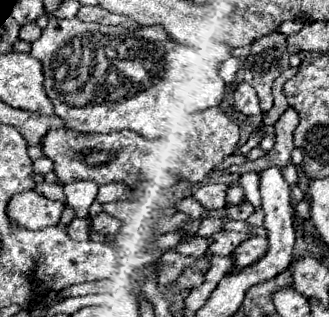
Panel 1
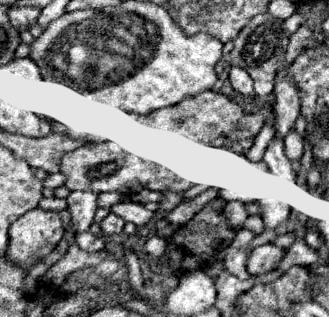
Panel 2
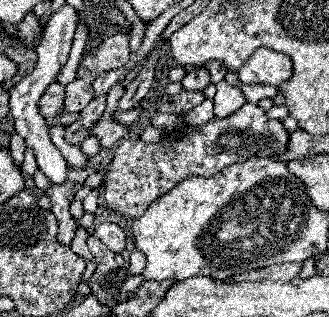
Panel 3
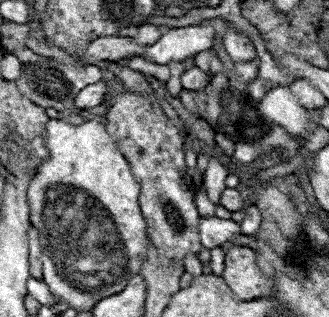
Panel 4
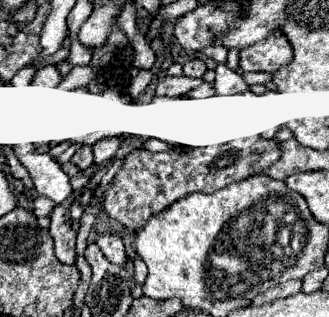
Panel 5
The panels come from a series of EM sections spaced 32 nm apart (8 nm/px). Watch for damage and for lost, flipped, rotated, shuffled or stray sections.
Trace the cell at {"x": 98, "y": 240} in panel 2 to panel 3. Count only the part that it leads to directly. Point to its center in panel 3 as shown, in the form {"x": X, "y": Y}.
{"x": 218, "y": 70}

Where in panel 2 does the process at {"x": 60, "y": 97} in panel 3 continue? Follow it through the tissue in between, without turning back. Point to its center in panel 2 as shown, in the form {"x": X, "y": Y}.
{"x": 261, "y": 259}

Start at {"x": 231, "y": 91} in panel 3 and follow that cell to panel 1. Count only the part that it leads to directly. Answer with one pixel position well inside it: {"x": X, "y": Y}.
{"x": 79, "y": 195}

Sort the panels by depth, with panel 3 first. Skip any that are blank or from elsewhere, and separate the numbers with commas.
3, 1, 5, 4, 2

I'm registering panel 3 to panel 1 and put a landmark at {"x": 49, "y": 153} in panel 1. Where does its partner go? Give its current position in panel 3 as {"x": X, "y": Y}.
{"x": 273, "y": 126}

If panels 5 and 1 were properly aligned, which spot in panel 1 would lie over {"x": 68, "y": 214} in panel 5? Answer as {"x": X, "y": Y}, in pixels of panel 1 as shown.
{"x": 273, "y": 149}

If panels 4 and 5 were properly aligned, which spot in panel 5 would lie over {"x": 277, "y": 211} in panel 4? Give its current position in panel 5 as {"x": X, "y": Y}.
{"x": 199, "y": 30}

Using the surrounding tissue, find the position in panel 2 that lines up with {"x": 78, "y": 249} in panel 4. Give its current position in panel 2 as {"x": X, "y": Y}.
{"x": 93, "y": 46}

